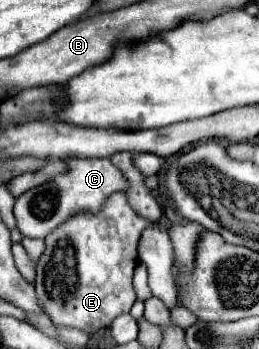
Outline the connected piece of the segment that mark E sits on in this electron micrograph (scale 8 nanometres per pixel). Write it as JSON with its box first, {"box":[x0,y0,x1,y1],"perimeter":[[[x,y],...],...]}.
{"box":[35,193,155,333],"perimeter":[[[113,193],[99,213],[81,211],[45,237],[47,247],[37,261],[35,287],[53,323],[95,333],[109,327],[117,315],[129,313],[135,303],[131,279],[137,265],[137,241],[145,227],[155,223],[141,219],[129,207],[125,193]]]}

